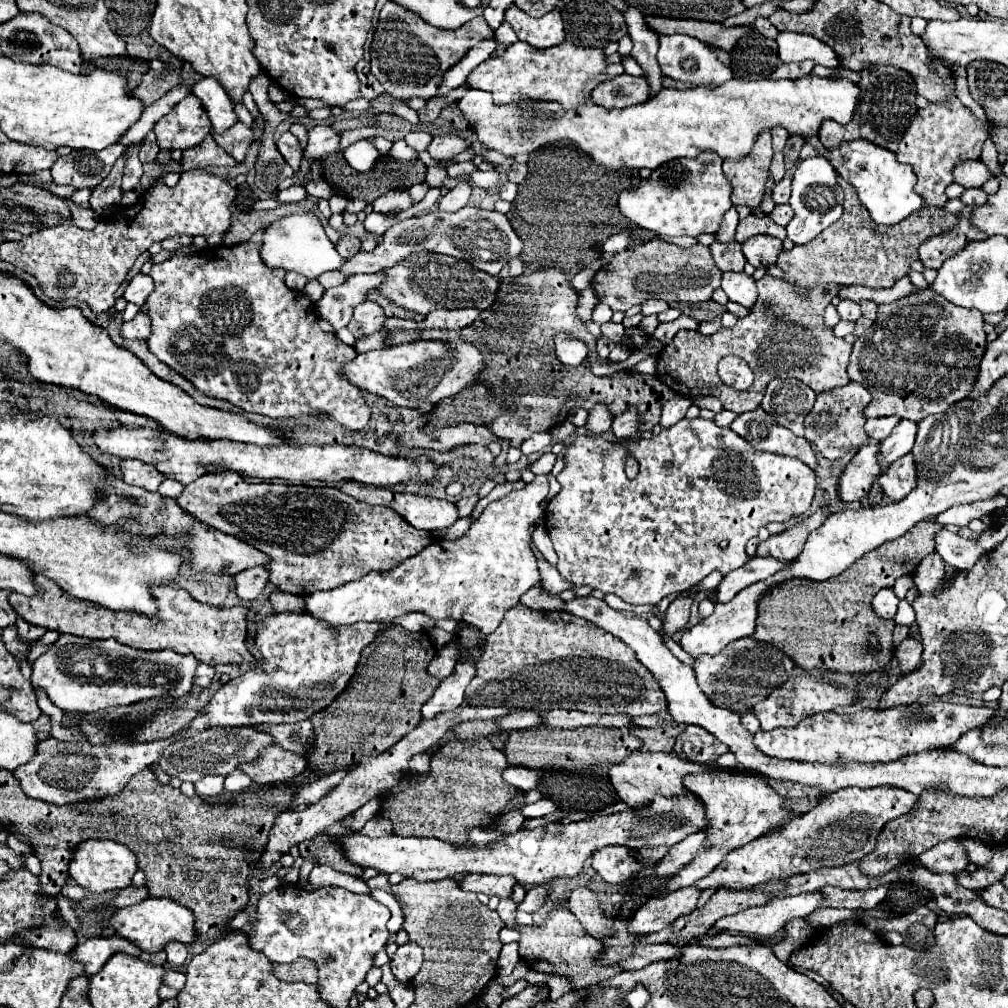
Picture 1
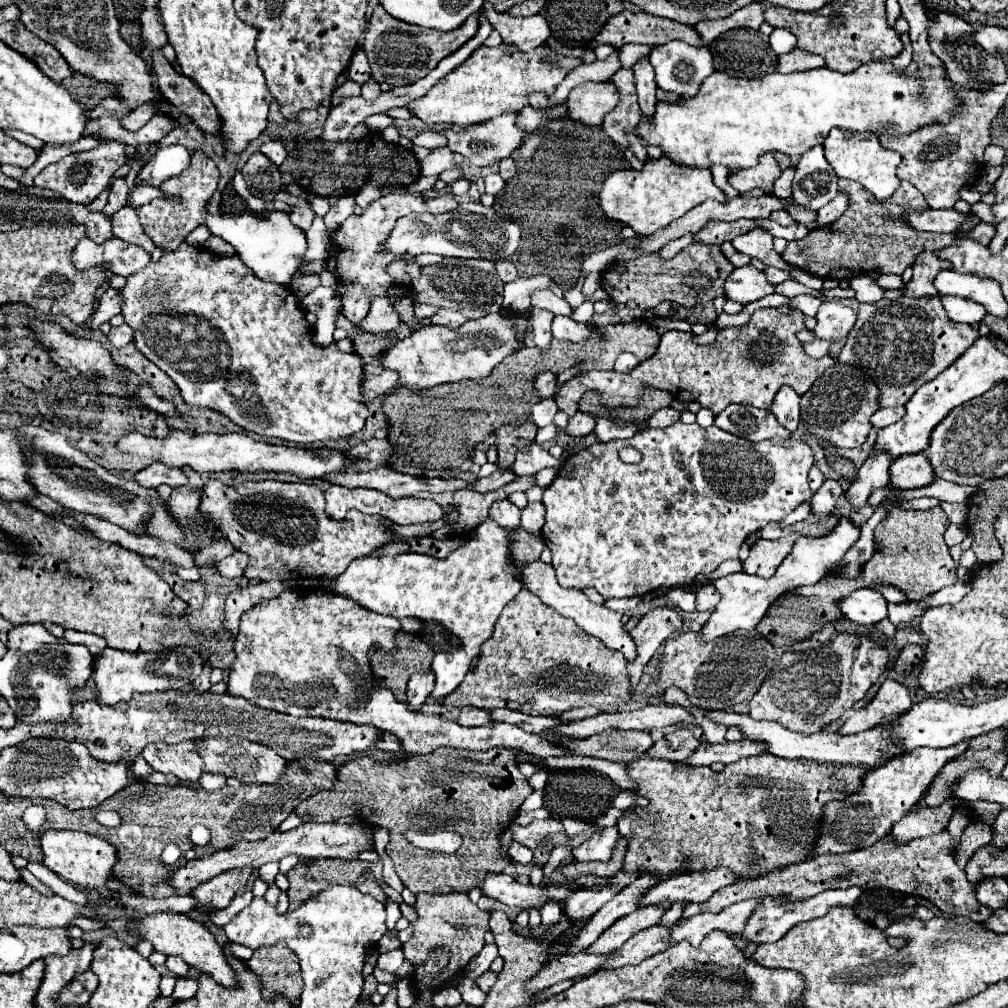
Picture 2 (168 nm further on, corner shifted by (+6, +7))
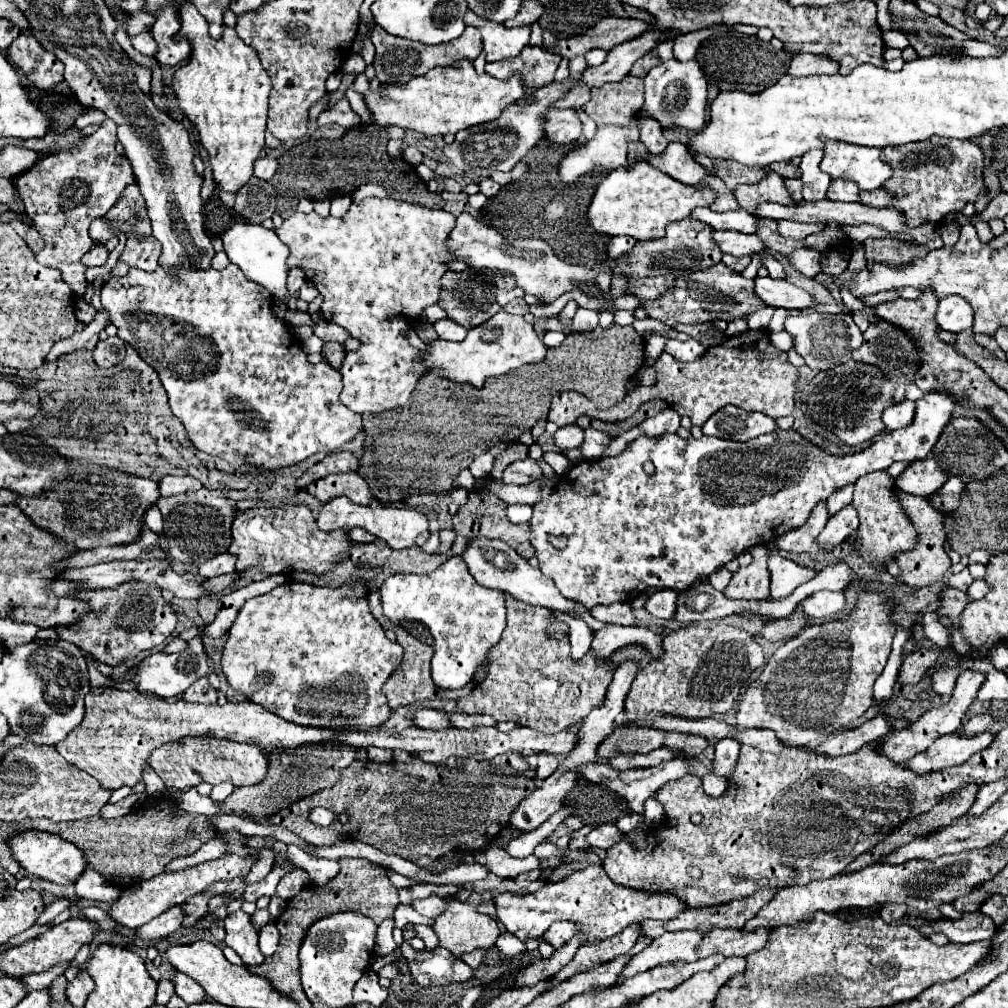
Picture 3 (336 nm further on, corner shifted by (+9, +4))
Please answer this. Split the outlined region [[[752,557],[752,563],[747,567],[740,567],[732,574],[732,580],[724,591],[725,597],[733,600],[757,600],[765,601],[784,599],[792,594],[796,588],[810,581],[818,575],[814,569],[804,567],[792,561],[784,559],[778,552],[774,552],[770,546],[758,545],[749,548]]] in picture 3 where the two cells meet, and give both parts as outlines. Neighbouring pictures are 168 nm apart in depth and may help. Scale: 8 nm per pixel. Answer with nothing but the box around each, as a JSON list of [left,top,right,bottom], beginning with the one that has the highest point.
[[724,546,770,601],[769,548,818,600]]

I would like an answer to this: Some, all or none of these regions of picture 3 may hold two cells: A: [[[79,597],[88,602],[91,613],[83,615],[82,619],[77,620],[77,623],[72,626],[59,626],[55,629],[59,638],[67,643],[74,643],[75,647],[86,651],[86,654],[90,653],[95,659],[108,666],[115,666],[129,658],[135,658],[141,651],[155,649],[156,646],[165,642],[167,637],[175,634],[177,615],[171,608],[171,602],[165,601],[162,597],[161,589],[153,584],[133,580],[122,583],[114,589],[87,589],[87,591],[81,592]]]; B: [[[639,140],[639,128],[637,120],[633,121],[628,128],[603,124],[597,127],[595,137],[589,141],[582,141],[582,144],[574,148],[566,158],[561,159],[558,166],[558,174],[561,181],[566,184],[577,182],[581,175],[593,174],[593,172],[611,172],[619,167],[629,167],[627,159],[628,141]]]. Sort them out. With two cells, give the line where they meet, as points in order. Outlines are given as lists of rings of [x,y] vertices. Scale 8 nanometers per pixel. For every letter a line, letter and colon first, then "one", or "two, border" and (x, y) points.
A: one
B: one

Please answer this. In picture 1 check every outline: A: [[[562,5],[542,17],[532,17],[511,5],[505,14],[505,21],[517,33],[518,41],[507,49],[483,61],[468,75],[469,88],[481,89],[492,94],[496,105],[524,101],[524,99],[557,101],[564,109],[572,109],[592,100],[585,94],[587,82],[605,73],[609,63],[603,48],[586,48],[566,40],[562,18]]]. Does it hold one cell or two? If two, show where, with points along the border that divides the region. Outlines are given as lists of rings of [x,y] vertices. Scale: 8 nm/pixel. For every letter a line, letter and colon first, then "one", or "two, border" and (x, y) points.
A: two, border (518, 40), (528, 42), (539, 48), (552, 46), (566, 40)

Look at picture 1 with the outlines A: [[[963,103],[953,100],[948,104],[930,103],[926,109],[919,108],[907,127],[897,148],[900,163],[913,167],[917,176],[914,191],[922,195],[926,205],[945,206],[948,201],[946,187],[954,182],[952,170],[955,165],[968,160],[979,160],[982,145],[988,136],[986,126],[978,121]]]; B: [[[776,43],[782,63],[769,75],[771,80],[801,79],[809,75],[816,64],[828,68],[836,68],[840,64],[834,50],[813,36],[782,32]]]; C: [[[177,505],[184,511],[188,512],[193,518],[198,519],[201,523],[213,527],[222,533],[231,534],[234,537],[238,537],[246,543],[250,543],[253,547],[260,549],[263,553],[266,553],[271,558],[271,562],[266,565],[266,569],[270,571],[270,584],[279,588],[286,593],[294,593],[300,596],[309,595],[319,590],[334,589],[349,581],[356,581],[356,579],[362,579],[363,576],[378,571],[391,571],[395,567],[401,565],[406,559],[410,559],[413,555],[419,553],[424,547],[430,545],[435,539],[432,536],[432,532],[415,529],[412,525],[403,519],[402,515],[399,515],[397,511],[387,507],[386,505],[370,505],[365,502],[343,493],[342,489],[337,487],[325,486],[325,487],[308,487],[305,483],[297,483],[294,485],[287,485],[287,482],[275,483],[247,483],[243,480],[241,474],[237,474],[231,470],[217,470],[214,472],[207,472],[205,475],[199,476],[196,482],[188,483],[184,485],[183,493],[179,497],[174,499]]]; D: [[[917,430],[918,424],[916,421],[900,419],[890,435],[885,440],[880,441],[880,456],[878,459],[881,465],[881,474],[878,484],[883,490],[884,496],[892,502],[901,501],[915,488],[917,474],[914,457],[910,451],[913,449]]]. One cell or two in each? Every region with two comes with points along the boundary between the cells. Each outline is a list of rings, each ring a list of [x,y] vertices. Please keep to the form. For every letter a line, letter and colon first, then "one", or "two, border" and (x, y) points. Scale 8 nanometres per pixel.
A: one
B: two, border (782, 62), (812, 60), (816, 63)
C: one
D: two, border (910, 452), (896, 458), (881, 473)

